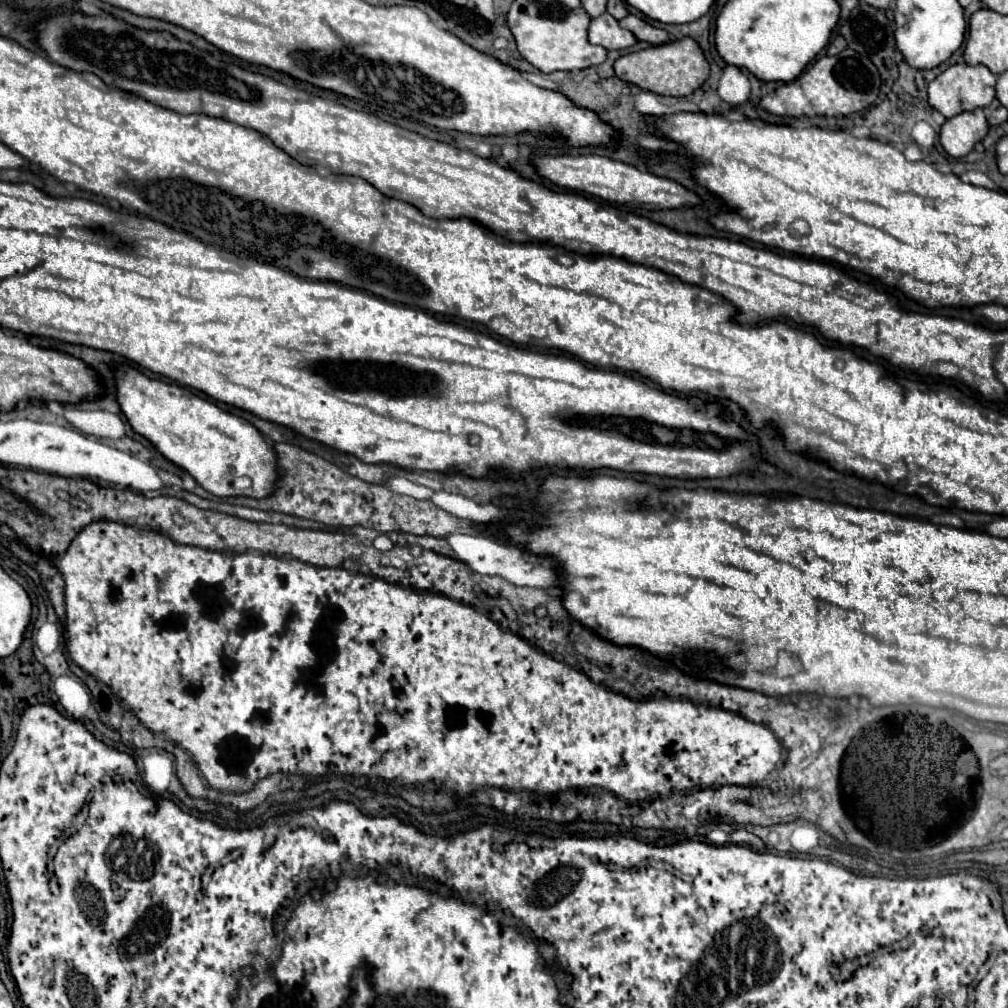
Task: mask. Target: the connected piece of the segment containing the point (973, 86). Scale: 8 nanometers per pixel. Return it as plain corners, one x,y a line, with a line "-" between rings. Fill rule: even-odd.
958,63
942,71
930,85
928,85
928,103
942,115
952,117
962,111
972,111
978,107
988,107
994,99
994,87
996,87
996,75
984,67
984,65
966,65

